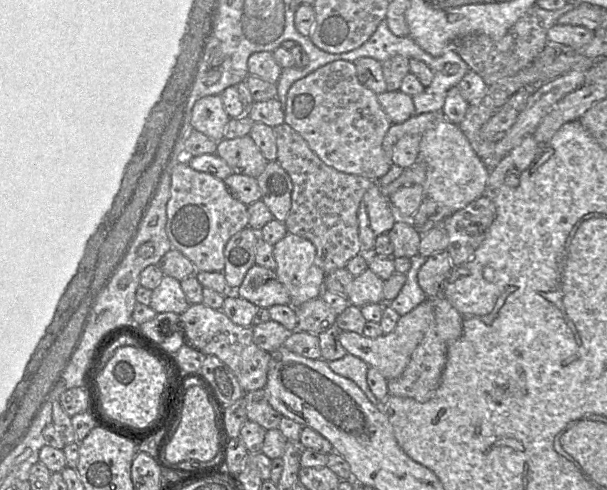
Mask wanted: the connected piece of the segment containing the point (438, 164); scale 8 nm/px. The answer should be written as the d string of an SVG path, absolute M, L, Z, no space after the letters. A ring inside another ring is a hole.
M441 118L421 135L418 162L426 166L424 198L436 202L436 221L443 222L457 210L487 194L490 169L472 148L458 125Z

